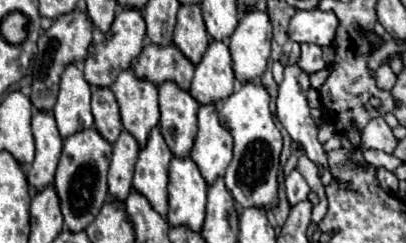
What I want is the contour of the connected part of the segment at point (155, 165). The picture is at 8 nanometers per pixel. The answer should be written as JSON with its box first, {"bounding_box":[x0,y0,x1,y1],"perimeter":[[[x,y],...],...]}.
{"bounding_box":[133,128,173,218],"perimeter":[[[155,128],[147,140],[147,146],[139,152],[133,188],[143,194],[151,208],[167,218],[167,170],[173,154],[169,152],[159,128]]]}

